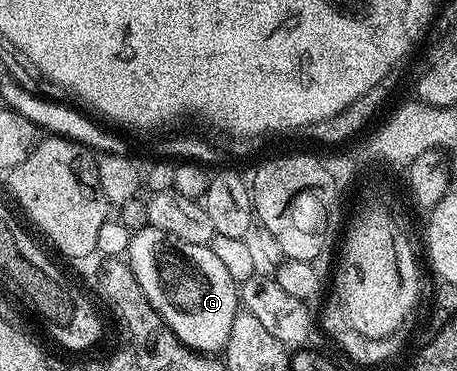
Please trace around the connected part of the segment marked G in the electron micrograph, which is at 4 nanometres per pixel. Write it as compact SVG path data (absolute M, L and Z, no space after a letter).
M147 226L131 235L128 257L131 268L137 272L140 289L180 342L198 353L218 354L225 349L232 322L240 310L240 288L209 246L184 242L184 238L176 238L176 234Z

